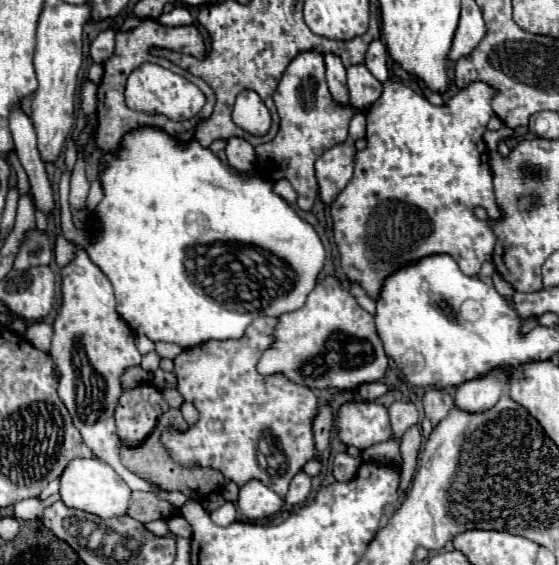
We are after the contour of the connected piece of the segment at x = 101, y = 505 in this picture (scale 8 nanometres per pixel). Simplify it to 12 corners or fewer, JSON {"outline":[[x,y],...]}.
{"outline":[[98,459],[62,473],[68,507],[102,519],[128,513],[130,487]]}

